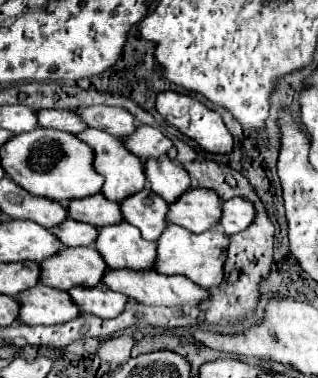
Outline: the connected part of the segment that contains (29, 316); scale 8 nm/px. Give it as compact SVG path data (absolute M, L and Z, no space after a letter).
M37 284L17 296L19 316L17 320L25 326L51 326L63 324L77 318L79 308L71 302L63 290L53 290L45 284Z

